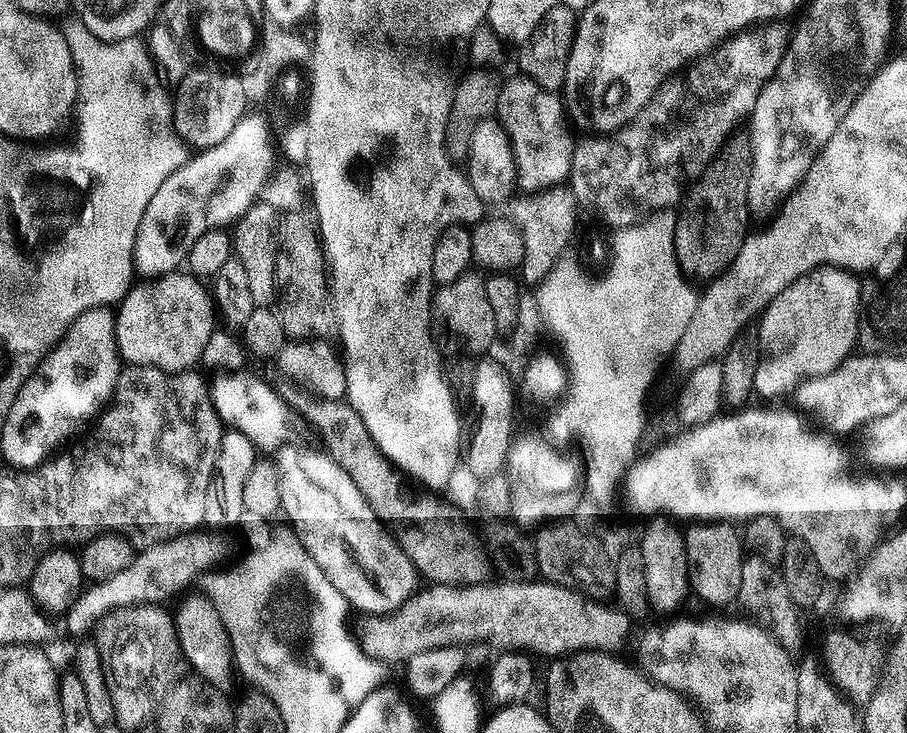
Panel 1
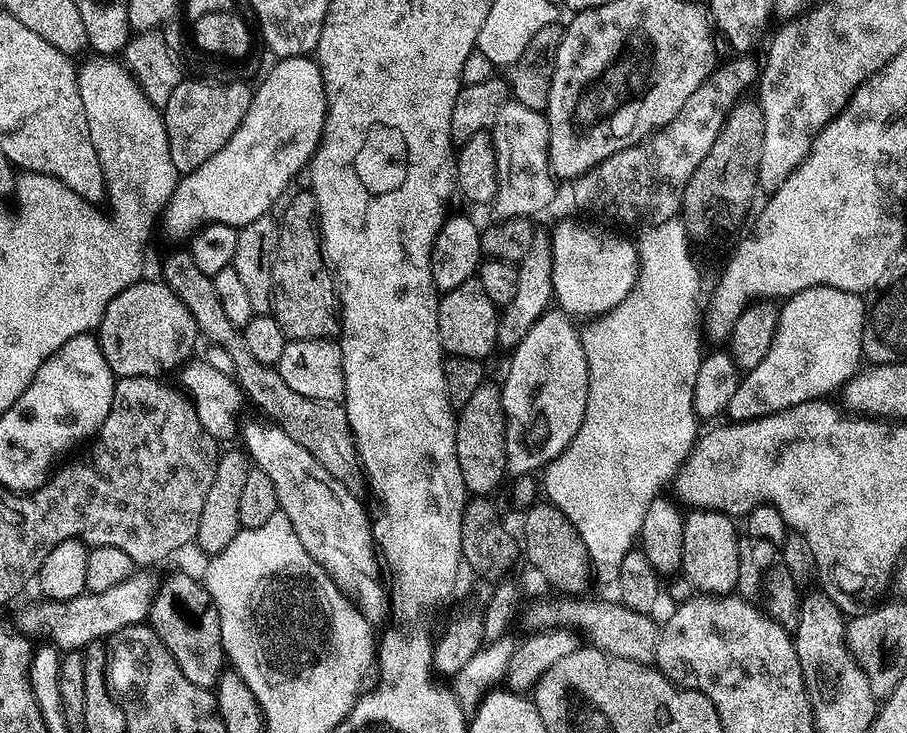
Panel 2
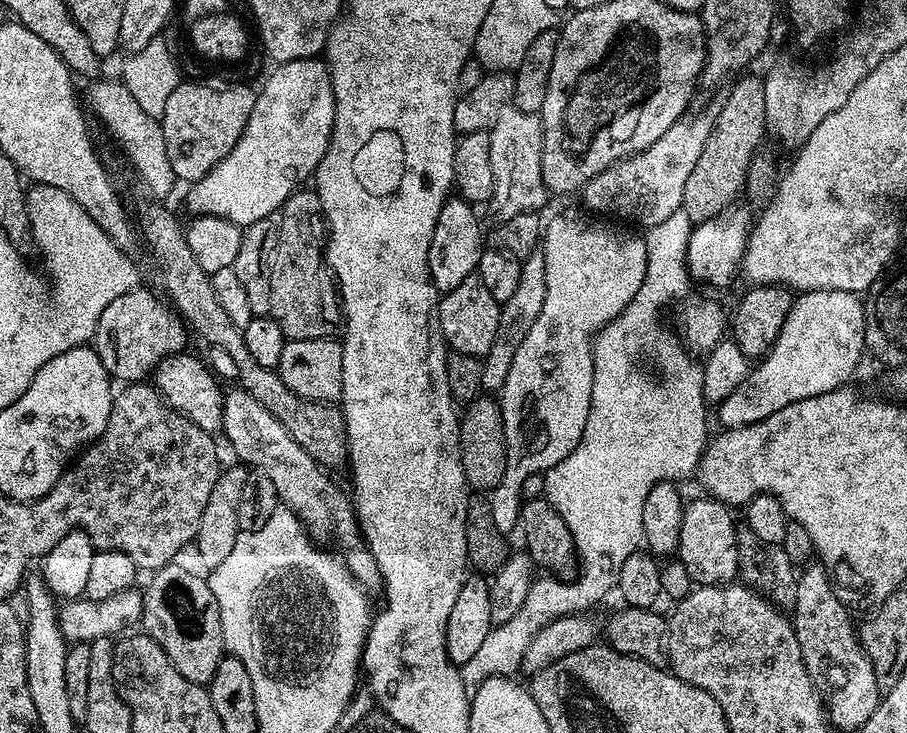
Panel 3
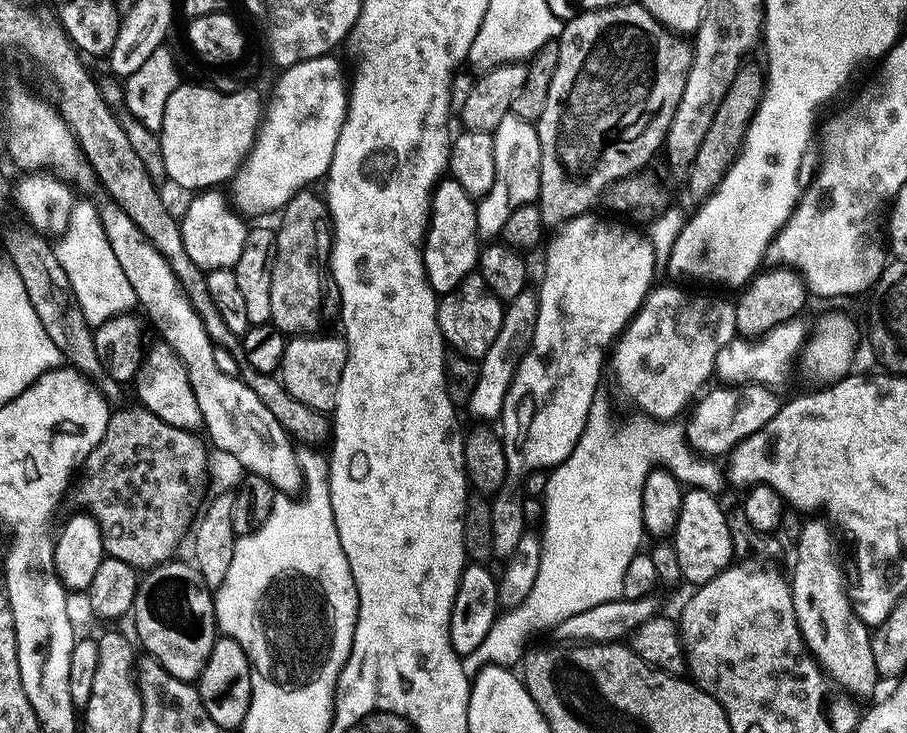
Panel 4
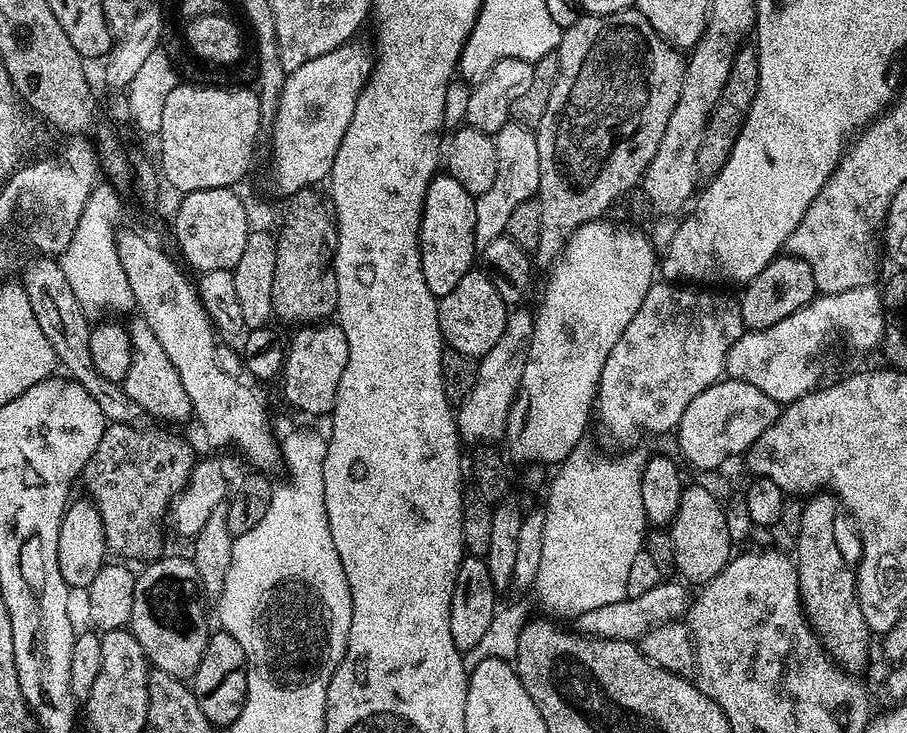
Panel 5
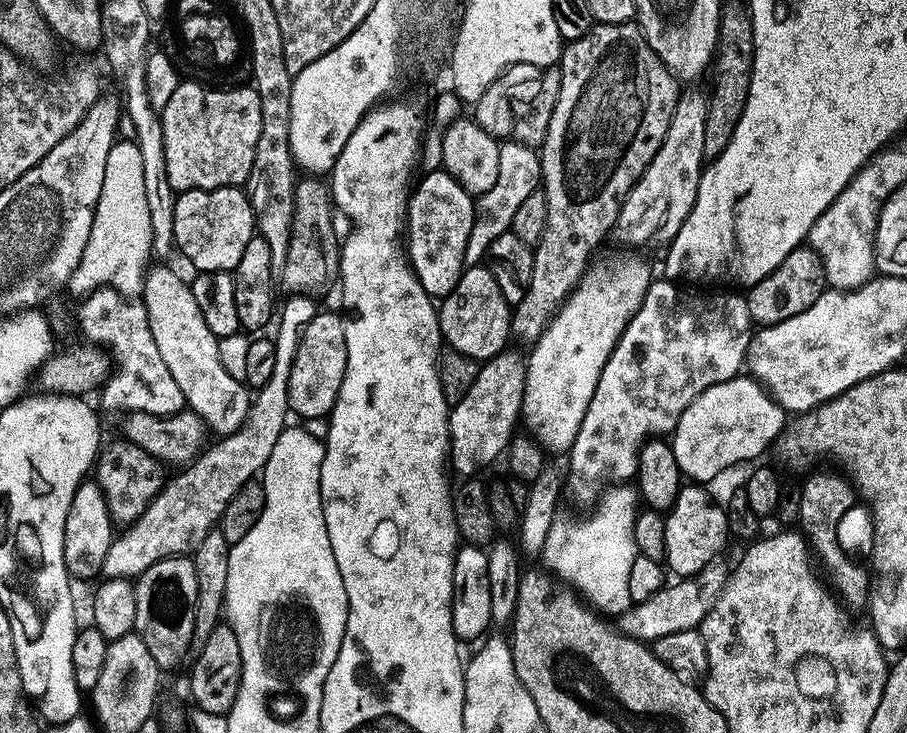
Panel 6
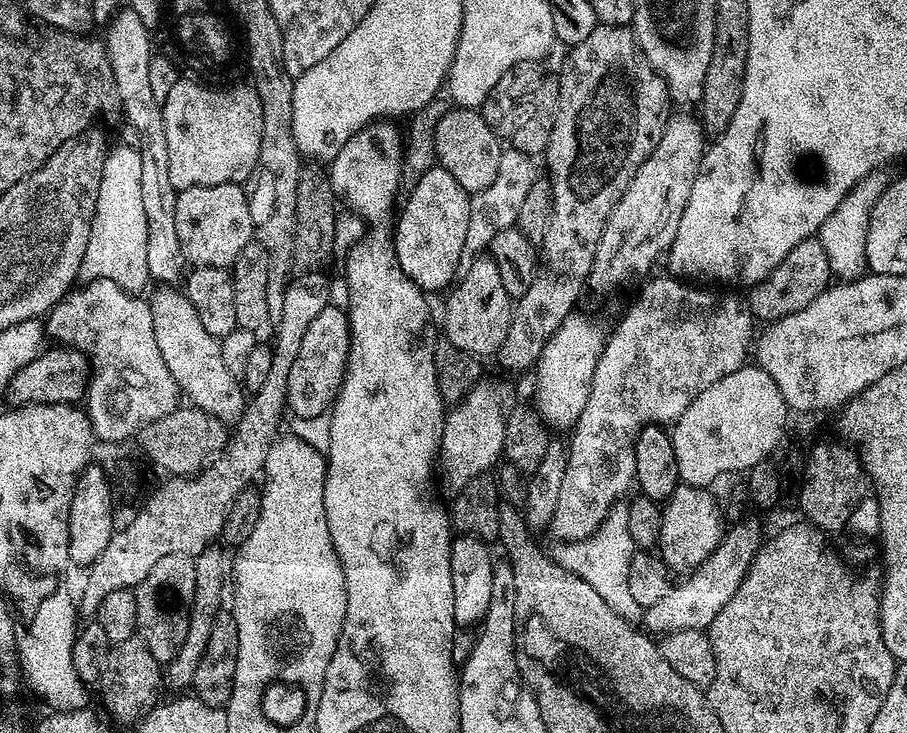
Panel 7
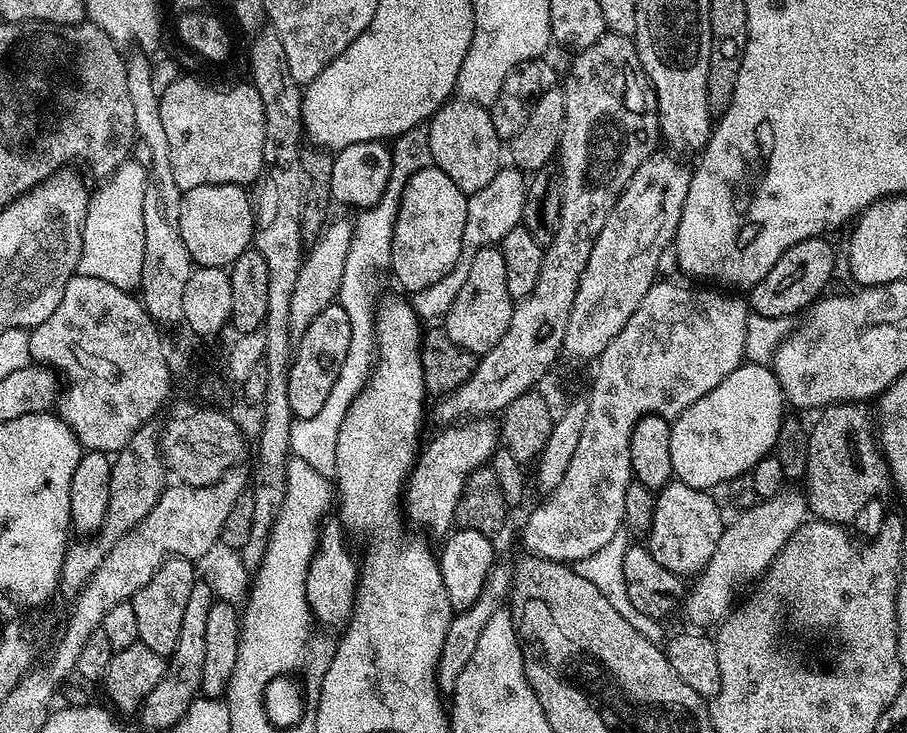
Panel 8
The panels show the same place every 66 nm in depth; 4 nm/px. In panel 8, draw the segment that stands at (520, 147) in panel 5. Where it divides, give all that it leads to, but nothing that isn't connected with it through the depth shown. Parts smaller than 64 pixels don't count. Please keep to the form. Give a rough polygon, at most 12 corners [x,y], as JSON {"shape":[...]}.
{"shape":[[504,166],[468,196],[454,270],[411,297],[421,321],[447,316],[478,250],[521,227],[529,181]]}

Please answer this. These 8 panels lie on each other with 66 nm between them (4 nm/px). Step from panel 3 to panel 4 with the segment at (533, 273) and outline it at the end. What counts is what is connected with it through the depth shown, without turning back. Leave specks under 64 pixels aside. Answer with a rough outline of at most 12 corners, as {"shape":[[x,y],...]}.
{"shape":[[539,295],[504,304],[466,405],[495,421],[532,344]]}

